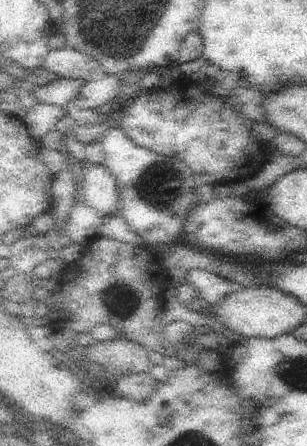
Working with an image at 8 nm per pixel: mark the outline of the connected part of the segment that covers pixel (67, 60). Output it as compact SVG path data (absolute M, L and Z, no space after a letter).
M69 47L51 50L41 67L41 70L53 72L58 77L80 80L92 80L92 74L102 69L99 61Z

